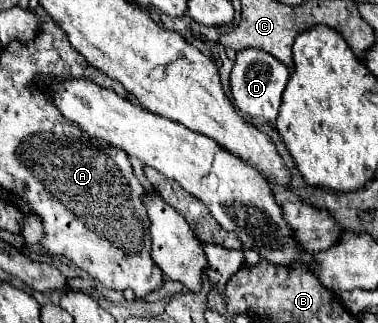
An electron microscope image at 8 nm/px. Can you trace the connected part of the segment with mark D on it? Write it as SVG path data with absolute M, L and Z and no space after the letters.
M253 48L241 50L241 52L237 52L235 66L229 76L233 102L249 118L275 122L287 78L289 78L289 68L285 64L281 64L275 56L267 54L265 50L253 50Z

